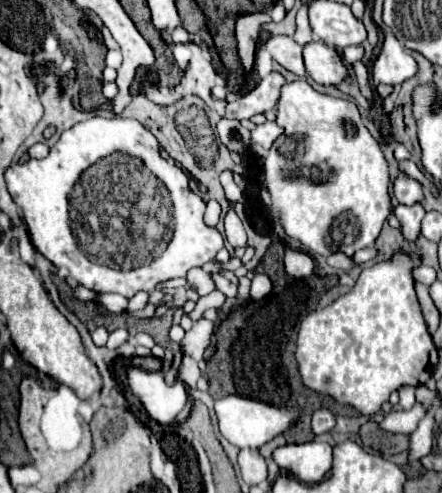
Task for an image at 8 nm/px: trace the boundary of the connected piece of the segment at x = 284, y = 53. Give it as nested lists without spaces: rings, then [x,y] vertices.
[[[277,35],[267,41],[267,51],[271,57],[285,67],[287,71],[305,77],[305,67],[303,67],[303,57],[301,57],[301,45],[297,45],[291,37],[287,35]]]

